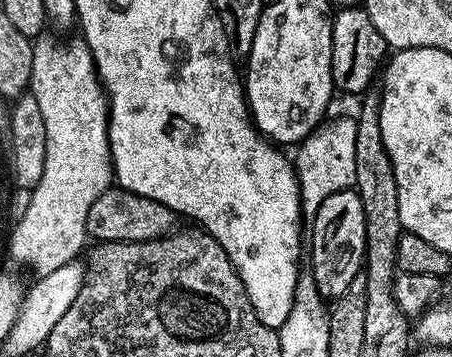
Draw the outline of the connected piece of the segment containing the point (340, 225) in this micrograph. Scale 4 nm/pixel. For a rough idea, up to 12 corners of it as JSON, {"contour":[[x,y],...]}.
{"contour":[[356,190],[331,193],[313,223],[311,274],[326,300],[365,265]]}

